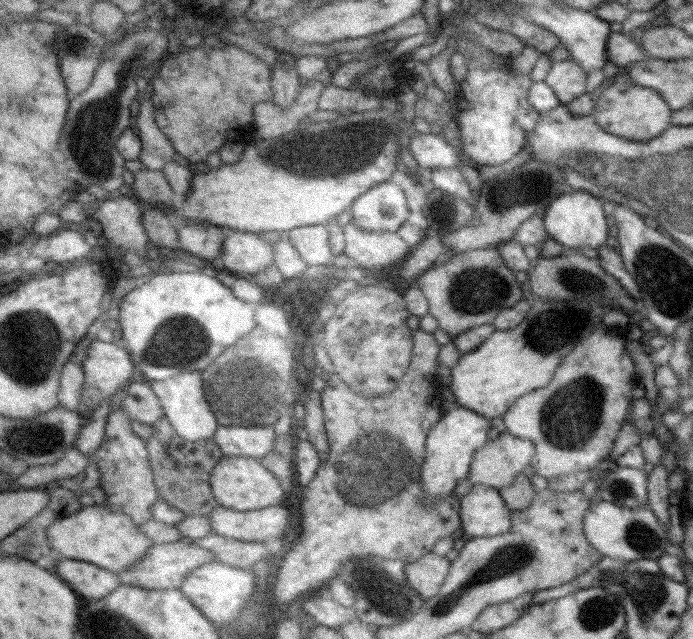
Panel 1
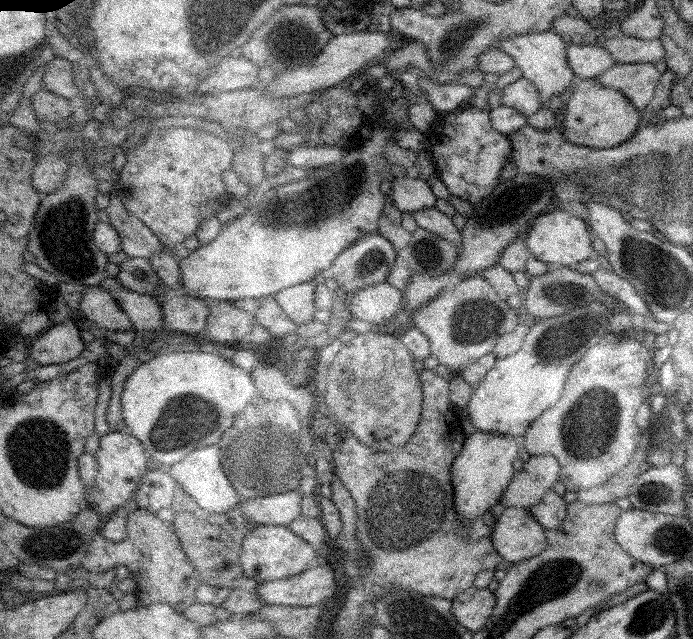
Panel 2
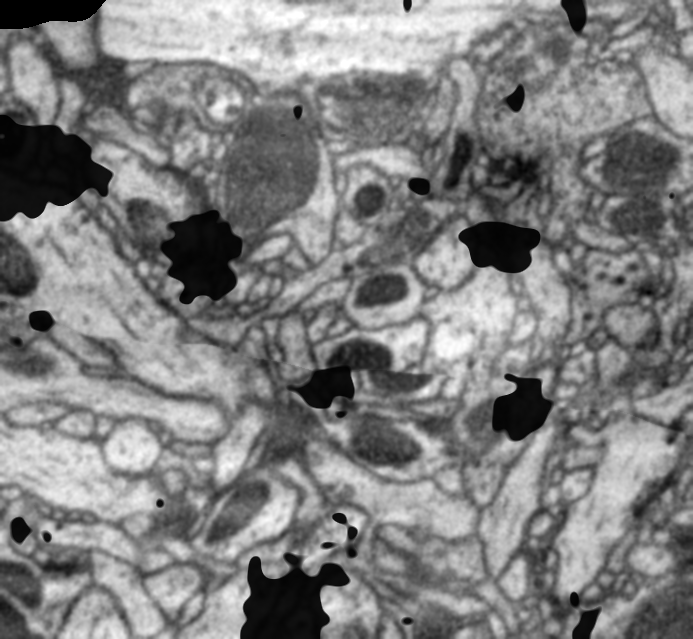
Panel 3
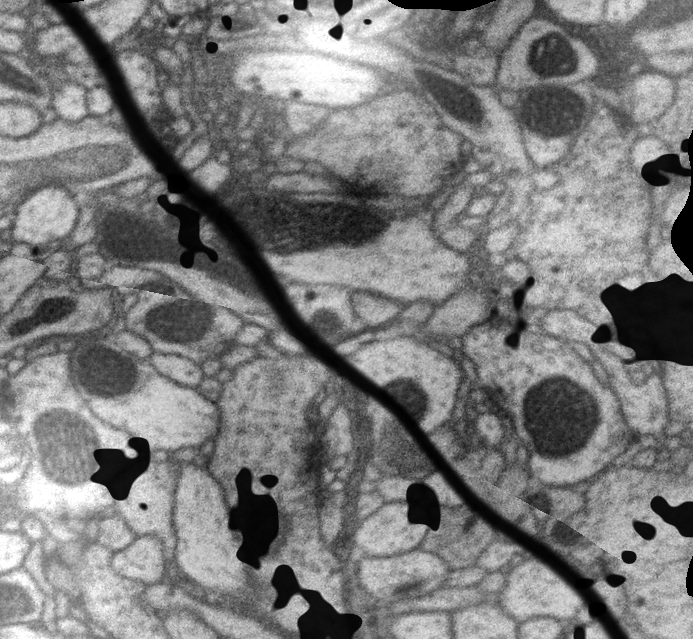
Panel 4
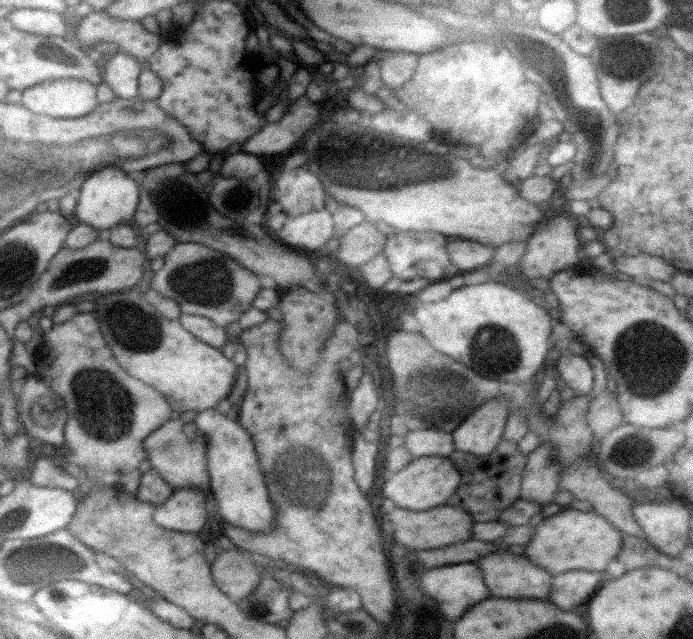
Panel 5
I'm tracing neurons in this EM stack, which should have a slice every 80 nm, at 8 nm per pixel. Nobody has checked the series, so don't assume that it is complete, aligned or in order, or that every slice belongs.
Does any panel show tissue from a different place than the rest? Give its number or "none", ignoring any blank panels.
3

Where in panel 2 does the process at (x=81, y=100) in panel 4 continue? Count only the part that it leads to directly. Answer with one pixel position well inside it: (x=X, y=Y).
(x=522, y=95)

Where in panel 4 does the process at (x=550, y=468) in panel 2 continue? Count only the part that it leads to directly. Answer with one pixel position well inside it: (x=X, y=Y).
(x=143, y=494)

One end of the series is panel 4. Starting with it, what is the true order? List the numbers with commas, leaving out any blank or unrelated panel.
4, 5, 1, 2

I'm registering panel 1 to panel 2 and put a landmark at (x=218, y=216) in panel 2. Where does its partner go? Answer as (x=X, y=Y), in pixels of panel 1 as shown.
(x=242, y=144)

